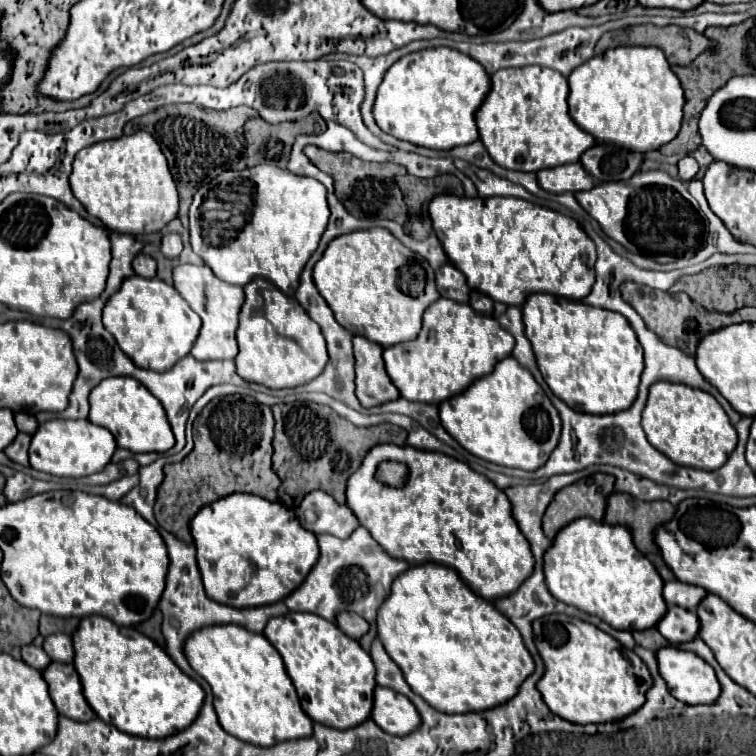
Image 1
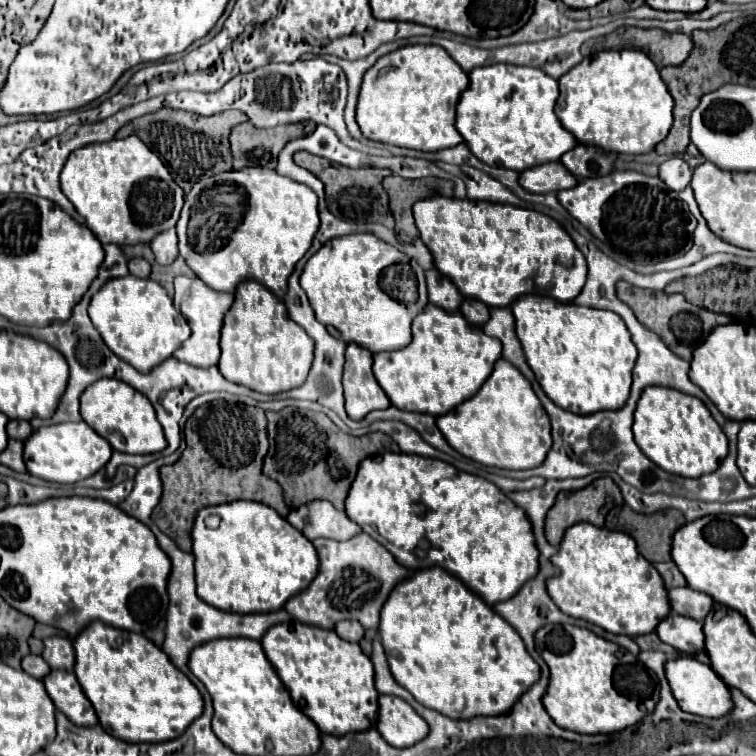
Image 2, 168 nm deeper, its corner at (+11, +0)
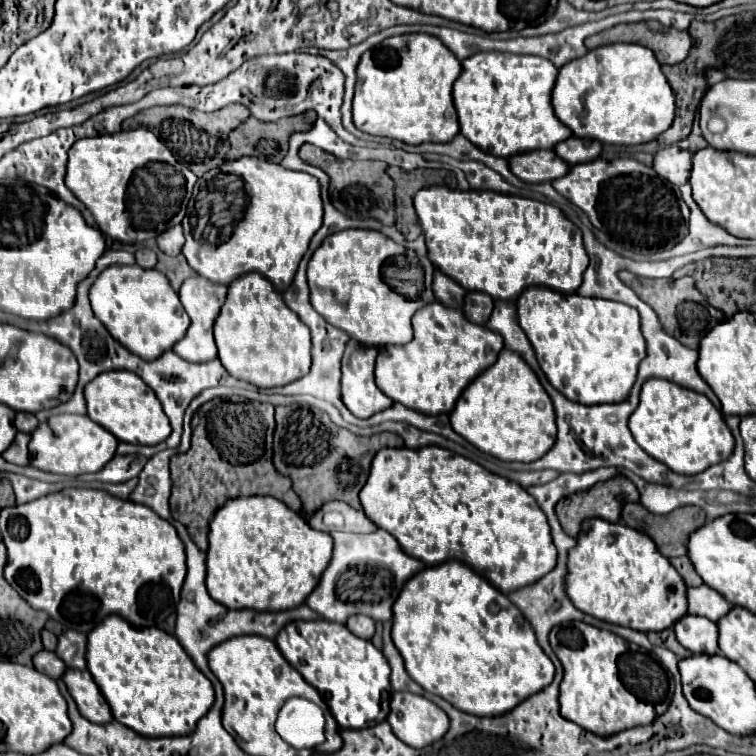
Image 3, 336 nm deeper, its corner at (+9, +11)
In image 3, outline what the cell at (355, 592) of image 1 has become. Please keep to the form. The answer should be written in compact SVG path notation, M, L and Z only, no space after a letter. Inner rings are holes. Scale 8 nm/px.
M334 531L334 557L324 571L320 583L306 599L306 605L314 609L320 617L346 623L350 615L368 615L374 621L390 621L392 605L398 599L404 583L420 573L426 565L414 557L408 557L398 541L388 531L374 531L368 535Z

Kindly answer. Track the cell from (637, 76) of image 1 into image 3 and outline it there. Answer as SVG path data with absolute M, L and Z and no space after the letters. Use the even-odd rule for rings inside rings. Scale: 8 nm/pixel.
M630 43L596 47L594 51L588 51L584 57L566 63L558 71L558 79L552 89L552 107L556 117L572 131L574 137L596 139L600 143L610 145L638 145L656 139L672 125L676 109L672 89L654 53L650 53L650 49L644 49L642 45Z

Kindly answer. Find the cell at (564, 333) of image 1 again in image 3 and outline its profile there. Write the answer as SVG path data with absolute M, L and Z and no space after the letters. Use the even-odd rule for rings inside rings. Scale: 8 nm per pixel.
M548 287L524 289L516 301L518 323L536 351L548 381L570 401L584 405L620 403L630 395L638 365L646 357L640 315L630 305L564 295Z

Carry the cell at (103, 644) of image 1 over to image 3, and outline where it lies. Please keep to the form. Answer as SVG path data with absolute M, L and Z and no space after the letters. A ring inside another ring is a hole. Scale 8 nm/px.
M118 615L106 617L98 629L88 633L88 671L92 673L96 685L106 697L112 715L118 723L134 729L144 737L164 737L164 735L190 735L196 729L200 717L208 713L214 703L214 687L208 677L194 665L184 647L176 637L168 635L158 627L132 627L126 619Z

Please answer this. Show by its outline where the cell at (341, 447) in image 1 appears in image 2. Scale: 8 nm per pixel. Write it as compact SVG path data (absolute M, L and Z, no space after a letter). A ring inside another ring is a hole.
M282 408L280 412L266 412L268 416L268 440L270 450L264 458L264 474L282 486L284 502L288 508L298 508L308 500L328 500L336 508L344 510L344 498L356 476L358 462L366 456L380 454L386 450L398 452L394 440L382 432L370 432L364 436L350 436L346 446L346 434L332 424L322 412ZM306 442L306 448L304 448Z

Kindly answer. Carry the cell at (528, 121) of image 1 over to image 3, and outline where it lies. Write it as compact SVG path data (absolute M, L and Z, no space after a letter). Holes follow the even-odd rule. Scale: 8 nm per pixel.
M480 51L462 61L462 73L454 83L452 97L460 119L460 133L470 139L478 149L486 153L494 153L496 157L512 157L524 151L534 149L554 149L558 141L566 141L570 137L570 129L554 117L554 109L550 105L552 87L556 81L558 69L536 55L514 55L504 51Z

